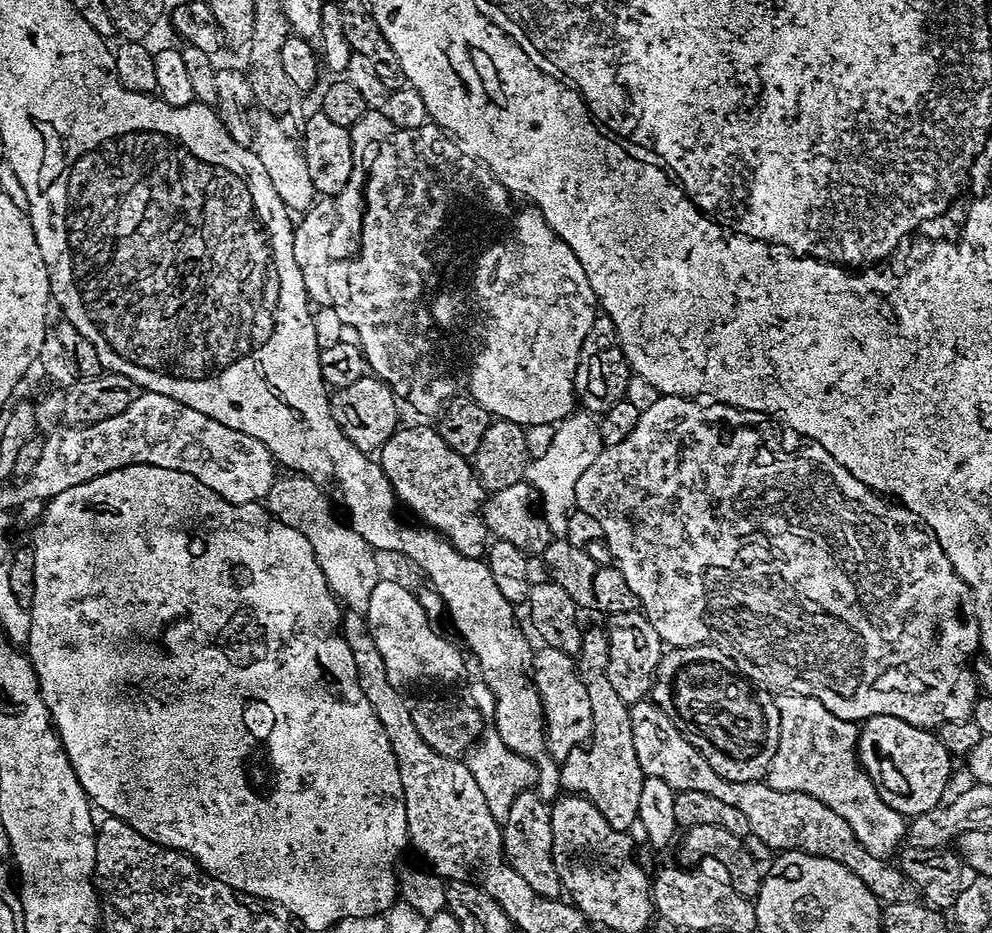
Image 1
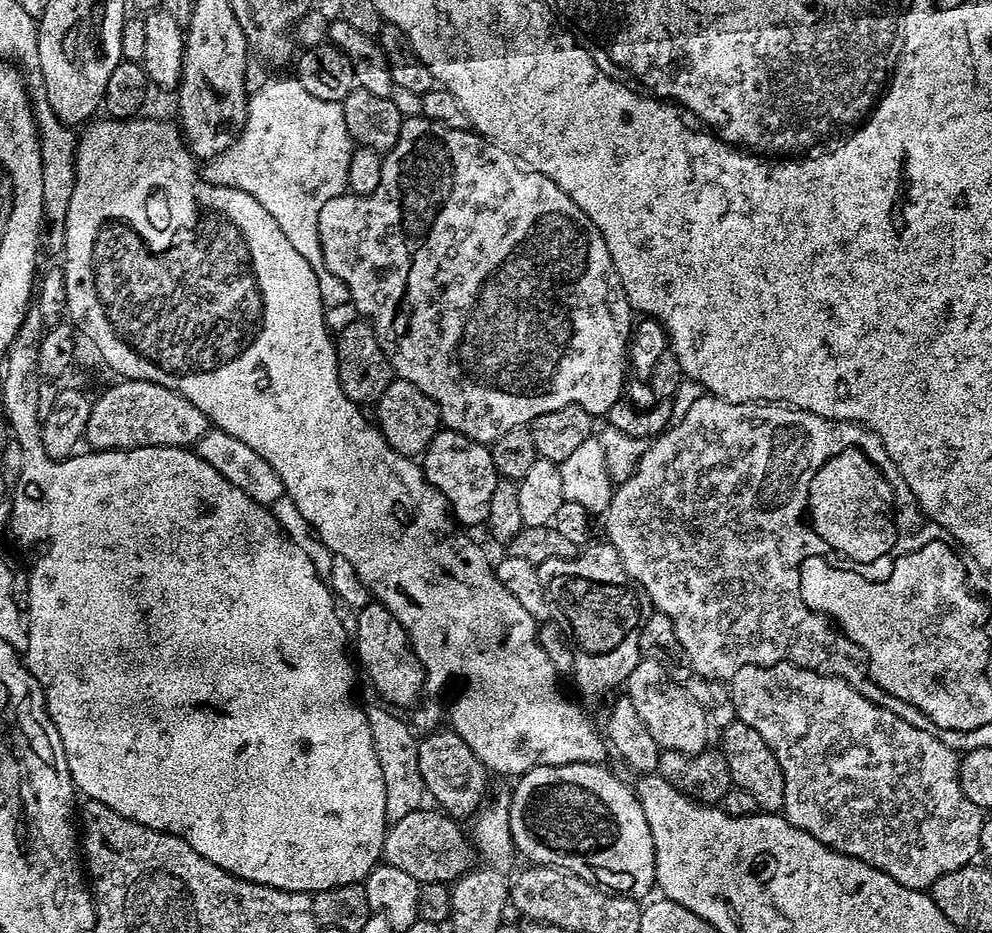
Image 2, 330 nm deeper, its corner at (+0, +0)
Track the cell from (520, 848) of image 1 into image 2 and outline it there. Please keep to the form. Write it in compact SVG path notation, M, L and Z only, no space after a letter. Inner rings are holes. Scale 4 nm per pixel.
M437 730L421 735L418 740L418 770L422 770L425 793L437 800L439 807L453 818L471 817L485 803L489 795L489 769L466 746L466 742L454 730Z

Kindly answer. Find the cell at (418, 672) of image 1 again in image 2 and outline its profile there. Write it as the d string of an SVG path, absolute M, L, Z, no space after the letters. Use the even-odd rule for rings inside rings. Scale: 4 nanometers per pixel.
M369 602L366 607L355 613L355 618L355 659L358 664L360 659L369 682L376 687L377 694L381 696L379 699L385 705L395 706L397 709L407 709L415 705L421 699L420 691L426 688L426 677L422 662L416 657L406 630L398 622L398 618L394 618L394 614L390 614L390 610L386 610L386 606L379 602Z

